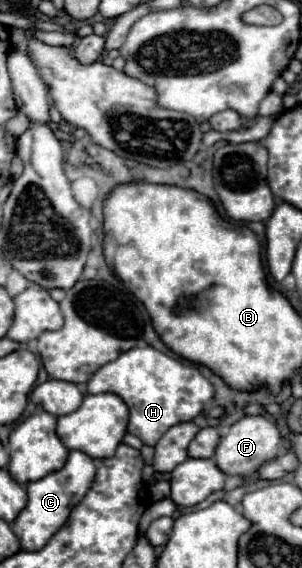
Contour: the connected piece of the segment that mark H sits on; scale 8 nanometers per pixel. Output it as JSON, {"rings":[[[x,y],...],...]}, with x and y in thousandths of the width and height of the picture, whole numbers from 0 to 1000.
{"rings":[[[500,609],[407,620],[387,634],[328,648],[288,680],[295,694],[374,690],[401,697],[427,718],[427,761],[487,785],[513,785],[566,750],[639,739],[705,701],[705,680],[646,644],[613,644]]]}

